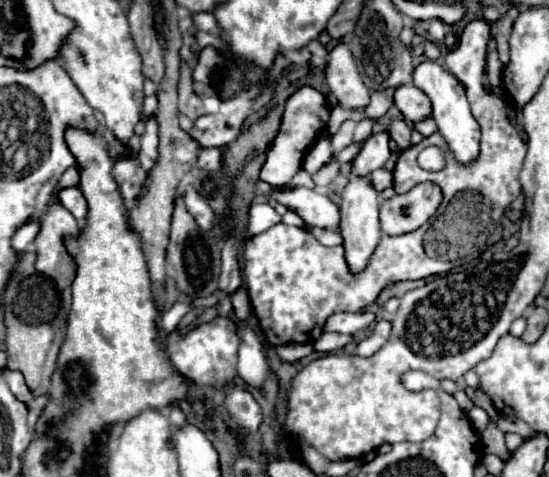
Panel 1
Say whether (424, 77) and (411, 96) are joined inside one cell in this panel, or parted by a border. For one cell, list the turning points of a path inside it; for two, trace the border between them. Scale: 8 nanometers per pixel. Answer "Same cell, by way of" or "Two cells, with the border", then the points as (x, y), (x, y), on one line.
Two cells, with the border (413, 82), (415, 84), (415, 87), (421, 89), (421, 91), (425, 93), (425, 95), (429, 97), (429, 99), (431, 100), (431, 116)

